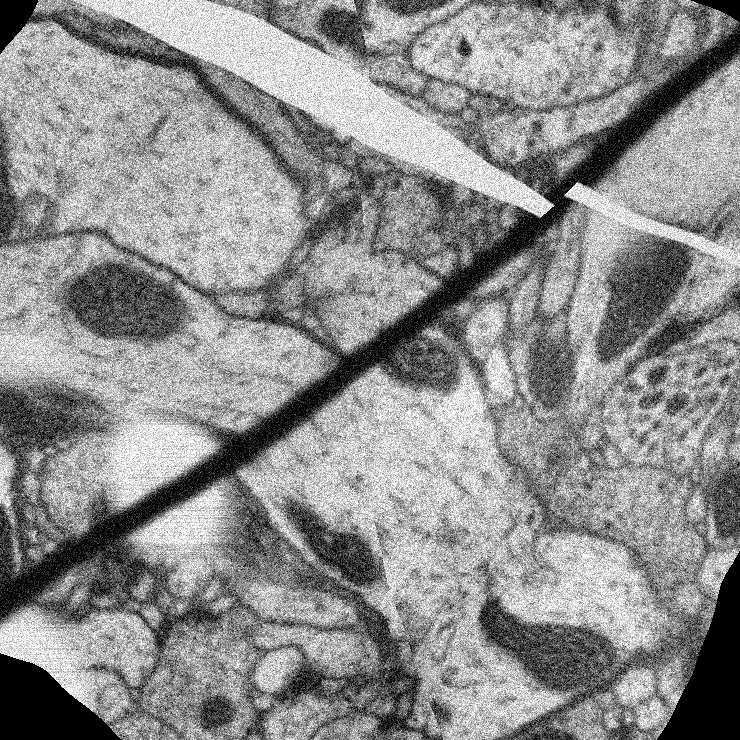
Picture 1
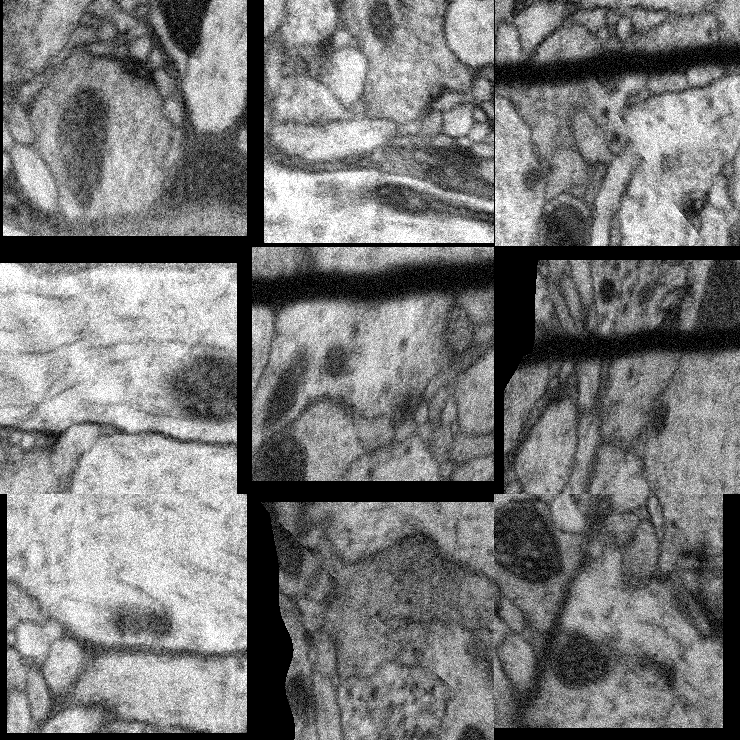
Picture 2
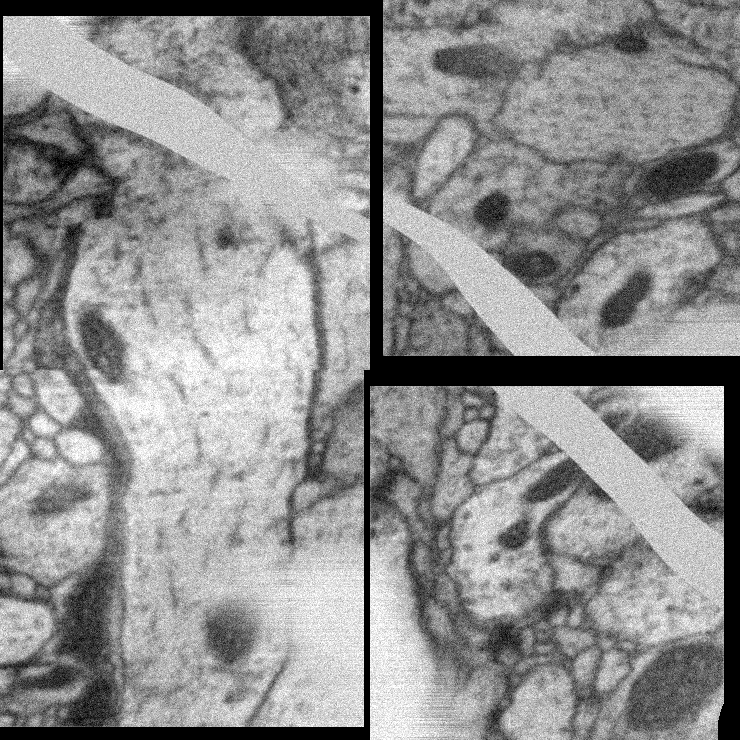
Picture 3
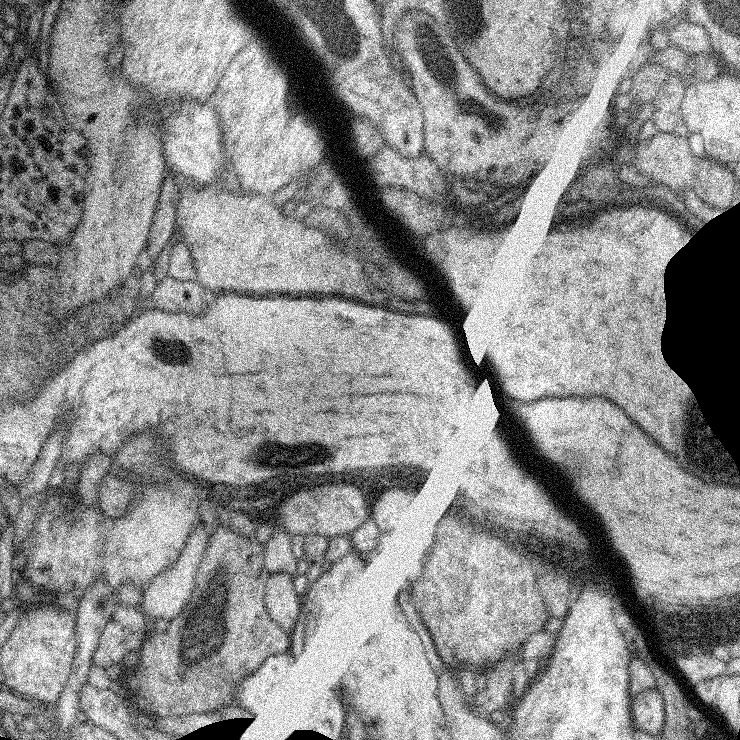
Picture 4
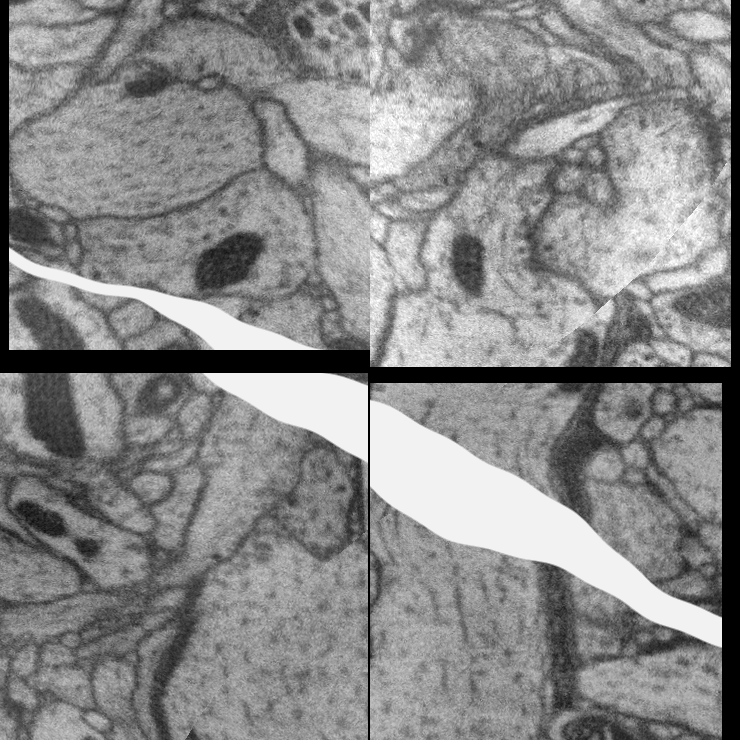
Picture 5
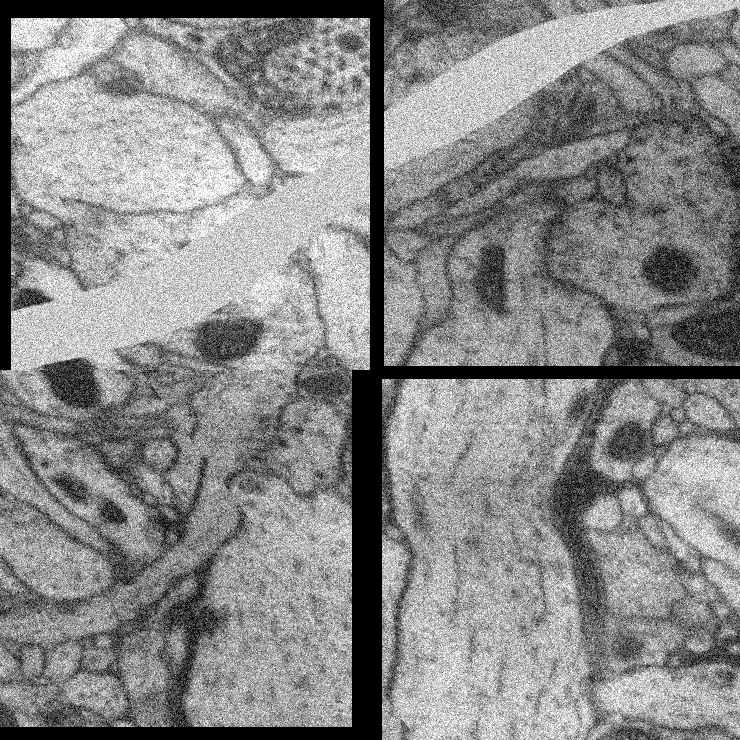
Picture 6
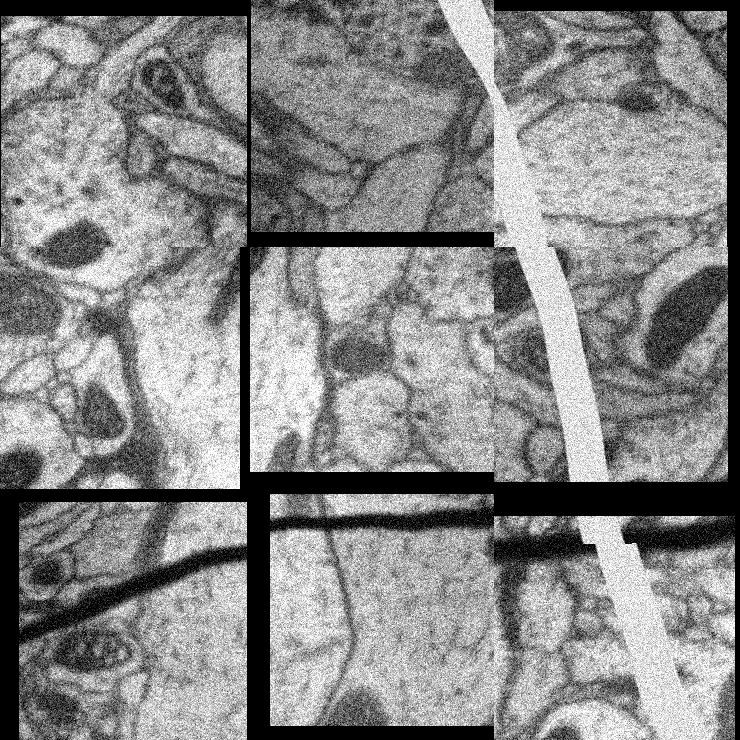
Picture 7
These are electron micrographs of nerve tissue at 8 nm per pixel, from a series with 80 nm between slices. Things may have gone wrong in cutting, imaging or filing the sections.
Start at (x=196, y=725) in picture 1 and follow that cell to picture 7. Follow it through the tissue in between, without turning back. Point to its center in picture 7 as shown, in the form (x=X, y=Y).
(x=10, y=313)

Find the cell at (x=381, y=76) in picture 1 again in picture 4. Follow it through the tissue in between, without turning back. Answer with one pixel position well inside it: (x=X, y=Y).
(x=419, y=177)

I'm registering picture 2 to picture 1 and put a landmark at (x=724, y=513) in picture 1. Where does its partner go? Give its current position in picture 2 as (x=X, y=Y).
(x=302, y=687)

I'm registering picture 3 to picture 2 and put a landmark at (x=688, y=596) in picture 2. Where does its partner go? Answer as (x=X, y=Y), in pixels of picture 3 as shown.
(x=39, y=143)

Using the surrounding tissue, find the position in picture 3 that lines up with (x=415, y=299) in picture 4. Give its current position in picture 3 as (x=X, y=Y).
(x=326, y=427)

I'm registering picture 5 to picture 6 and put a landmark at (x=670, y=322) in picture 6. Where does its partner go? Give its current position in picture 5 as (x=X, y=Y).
(x=667, y=293)

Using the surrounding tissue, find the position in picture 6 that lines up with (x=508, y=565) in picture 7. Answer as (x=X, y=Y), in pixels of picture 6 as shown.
(x=179, y=603)

